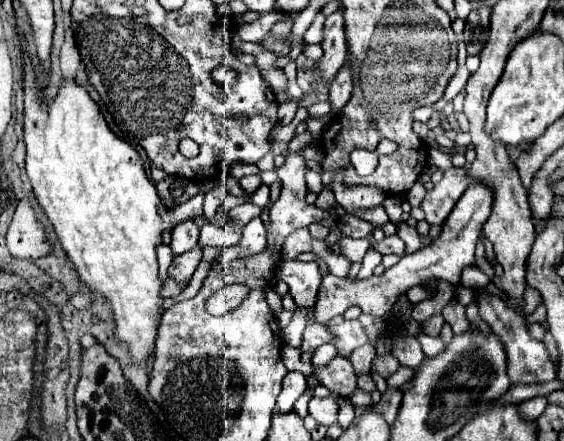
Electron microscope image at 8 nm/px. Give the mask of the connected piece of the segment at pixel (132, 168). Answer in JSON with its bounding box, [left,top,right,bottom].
[24,58,204,364]

